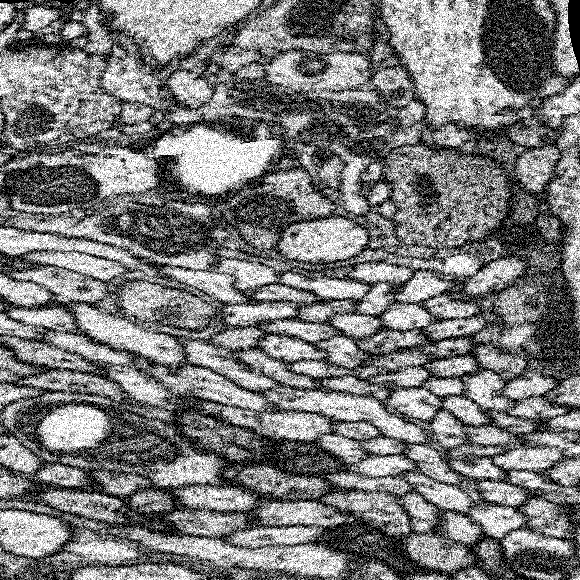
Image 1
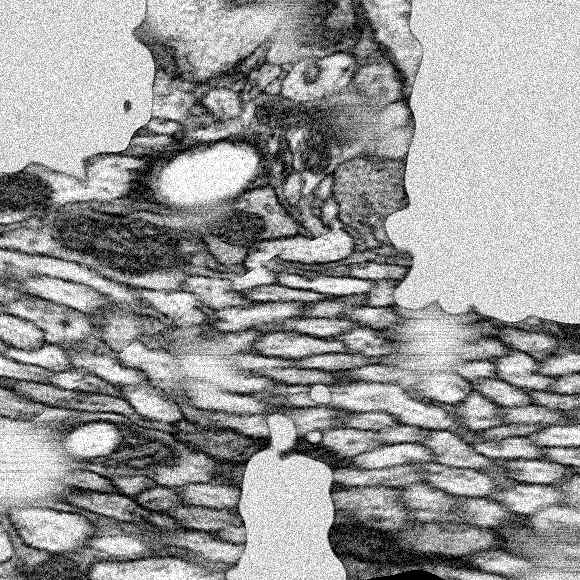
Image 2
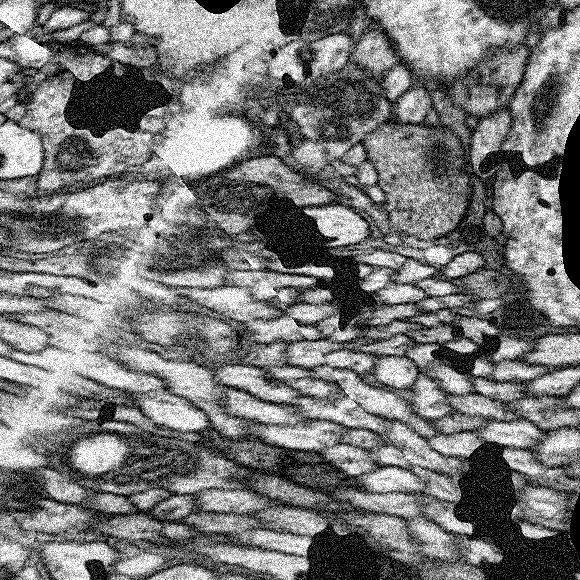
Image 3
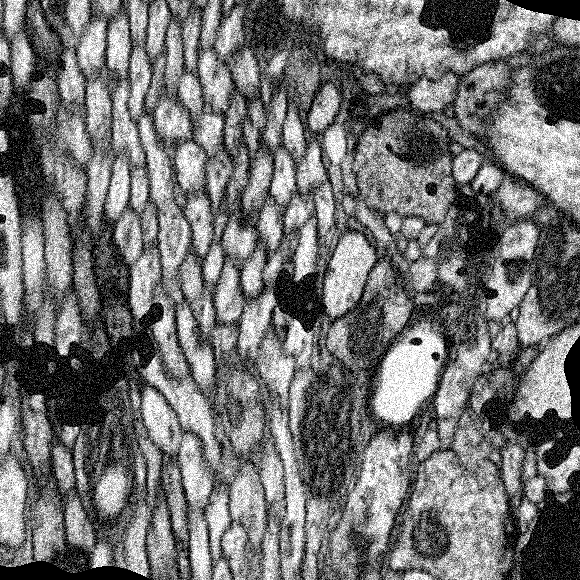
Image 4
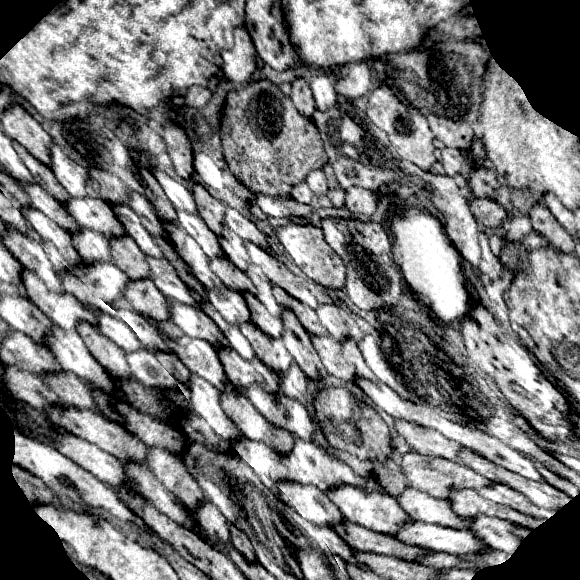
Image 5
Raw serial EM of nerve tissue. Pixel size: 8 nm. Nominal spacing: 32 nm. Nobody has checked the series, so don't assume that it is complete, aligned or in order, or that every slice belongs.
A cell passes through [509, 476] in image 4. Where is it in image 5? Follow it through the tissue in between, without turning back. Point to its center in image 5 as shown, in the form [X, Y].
[541, 220]

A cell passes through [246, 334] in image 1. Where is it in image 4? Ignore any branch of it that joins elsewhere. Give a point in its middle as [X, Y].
[224, 336]

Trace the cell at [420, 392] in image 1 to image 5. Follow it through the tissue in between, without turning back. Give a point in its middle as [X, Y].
[148, 300]

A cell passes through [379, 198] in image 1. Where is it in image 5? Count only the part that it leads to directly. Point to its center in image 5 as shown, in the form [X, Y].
[316, 182]

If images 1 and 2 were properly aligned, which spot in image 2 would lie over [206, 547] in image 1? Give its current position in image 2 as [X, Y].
[197, 540]

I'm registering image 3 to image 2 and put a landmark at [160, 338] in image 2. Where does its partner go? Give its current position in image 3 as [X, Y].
[181, 349]

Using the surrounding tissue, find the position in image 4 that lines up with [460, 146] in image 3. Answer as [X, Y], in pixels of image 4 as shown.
[432, 122]

